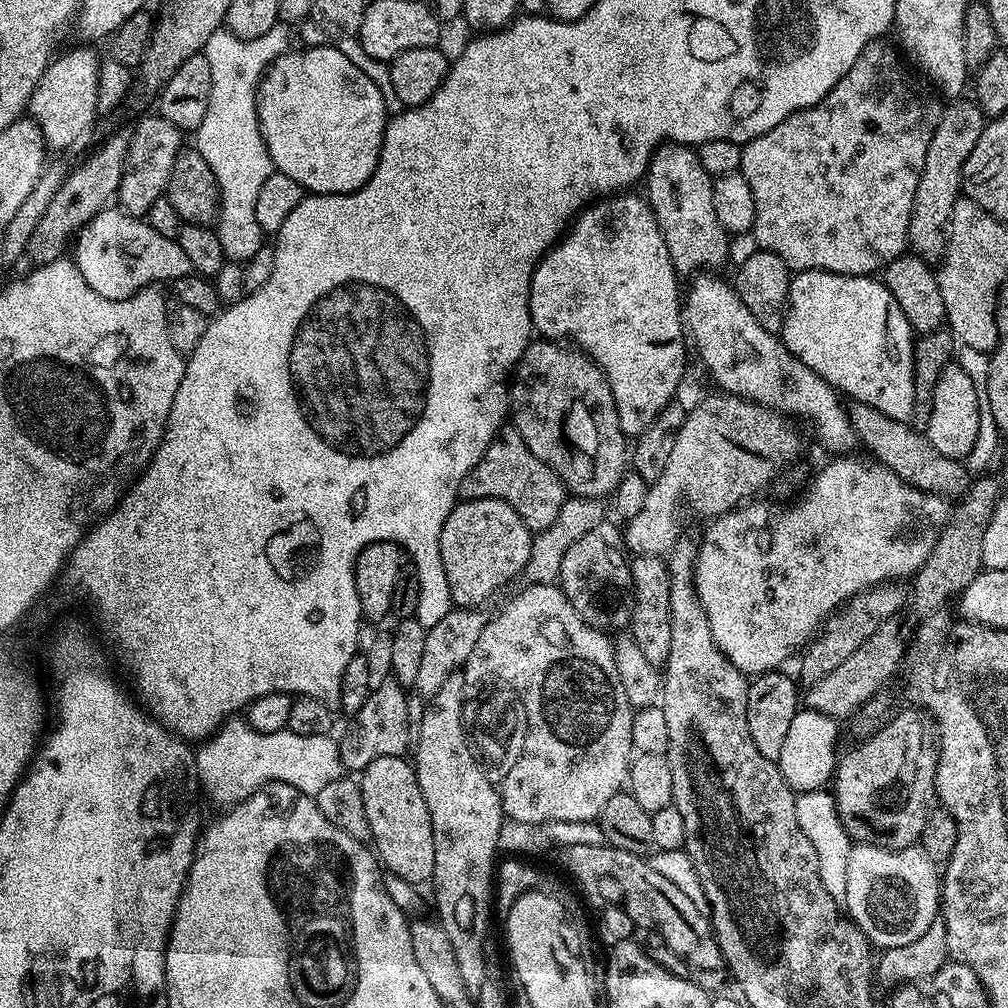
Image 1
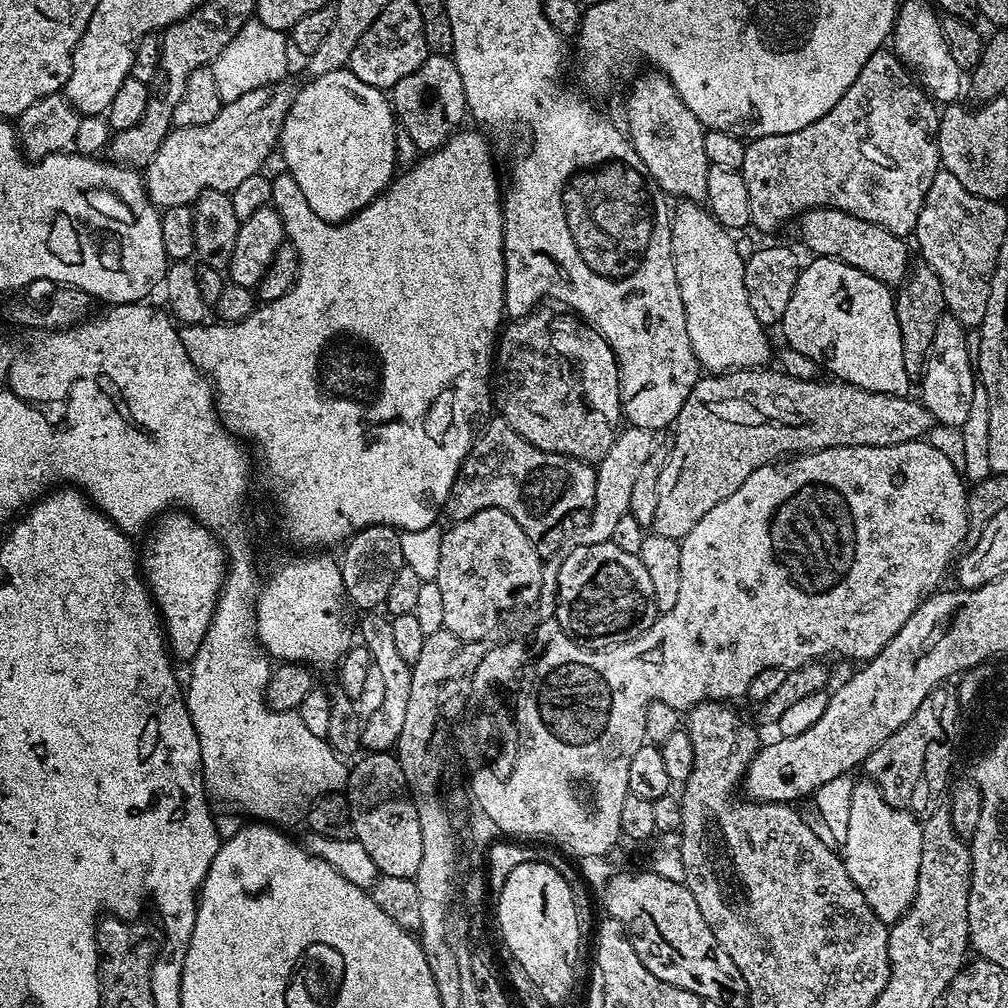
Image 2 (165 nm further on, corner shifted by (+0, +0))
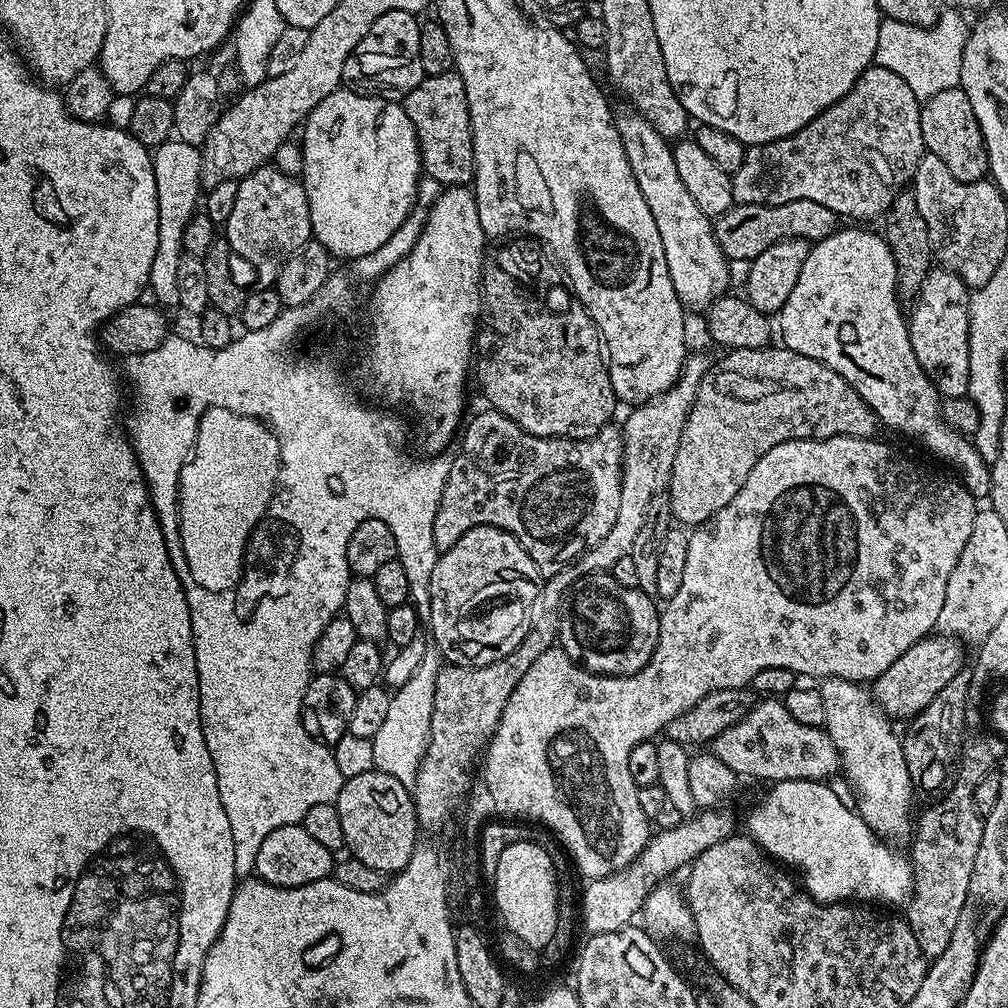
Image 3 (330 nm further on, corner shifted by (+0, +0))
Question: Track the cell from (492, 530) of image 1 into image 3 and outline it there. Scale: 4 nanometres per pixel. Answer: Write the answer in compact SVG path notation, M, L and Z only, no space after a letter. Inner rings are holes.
M474 526L470 530L466 530L466 534L462 534L462 538L458 538L458 542L454 542L454 546L450 546L450 550L437 555L434 574L430 574L430 620L428 624L432 629L433 638L436 639L434 644L439 649L441 657L454 664L469 666L492 664L495 660L506 658L506 654L513 652L526 638L528 628L532 625L531 610L534 606L534 598L538 598L540 593L541 580L542 573L534 562L534 558L530 558L530 554L526 554L526 550L522 550L518 538L514 538L506 530L494 526Z

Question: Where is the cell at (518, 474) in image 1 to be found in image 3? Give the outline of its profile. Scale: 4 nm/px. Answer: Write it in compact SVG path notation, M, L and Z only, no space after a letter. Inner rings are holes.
M488 406L485 409L485 412L478 413L472 421L469 419L463 425L462 435L459 437L459 440L461 439L460 453L451 457L452 465L448 471L446 486L442 490L442 498L438 502L438 510L434 514L434 526L432 527L437 553L450 550L450 546L454 546L454 542L458 542L458 538L462 538L462 534L466 534L466 530L470 530L474 526L494 526L506 530L514 538L518 538L522 550L526 550L526 554L530 554L530 558L534 558L541 573L557 572L564 565L580 559L589 548L598 546L598 542L602 542L602 538L606 538L606 534L610 534L610 526L614 526L614 518L618 518L618 498L622 498L620 463L624 460L624 437L621 429L617 425L615 428L615 423L609 422L604 425L602 430L598 430L592 436L587 436L585 440L570 440L562 436L535 436L522 430L522 426L518 426L495 408Z

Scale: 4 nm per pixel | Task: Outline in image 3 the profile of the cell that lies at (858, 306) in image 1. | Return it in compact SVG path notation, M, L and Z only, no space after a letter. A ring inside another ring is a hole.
M864 226L848 227L852 228L841 227L831 232L825 240L817 240L812 244L806 263L798 274L798 283L794 285L790 298L786 298L786 306L782 306L778 313L783 347L830 366L830 370L846 378L846 382L858 390L866 406L876 413L877 421L883 427L885 424L904 436L921 440L926 451L933 452L938 459L945 460L953 468L951 471L970 490L972 496L991 497L992 470L982 454L978 454L975 443L968 438L944 440L950 436L950 429L944 420L942 397L932 385L931 378L922 370L918 358L914 358L914 346L910 346L908 337L908 321L905 313L900 313L902 304L896 295L896 267L890 246L879 231L867 232Z

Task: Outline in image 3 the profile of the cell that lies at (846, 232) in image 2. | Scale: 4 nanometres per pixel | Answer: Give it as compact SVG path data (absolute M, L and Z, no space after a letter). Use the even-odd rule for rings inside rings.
M799 200L782 202L778 206L769 204L736 204L721 216L715 217L714 231L718 246L722 246L729 261L744 260L750 262L762 250L768 249L774 242L786 238L802 238L809 242L825 240L831 232L837 231L838 217L834 210L826 210L819 202Z

